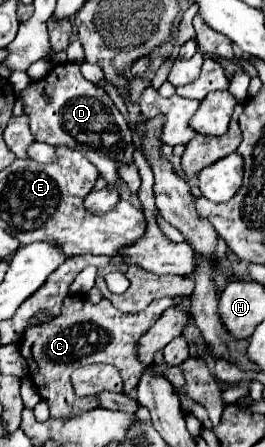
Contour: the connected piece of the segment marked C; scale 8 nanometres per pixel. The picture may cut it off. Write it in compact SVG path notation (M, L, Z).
M70 294L64 300L62 316L42 324L38 328L28 328L20 342L20 354L28 362L28 372L36 384L40 396L50 404L50 416L62 418L62 414L82 414L90 408L98 408L96 396L76 396L72 390L70 374L82 364L112 364L120 370L124 380L124 394L132 392L142 376L142 366L134 358L138 338L160 318L160 314L182 298L162 298L152 302L146 310L136 314L122 314L108 300L98 304L86 302L80 294Z

